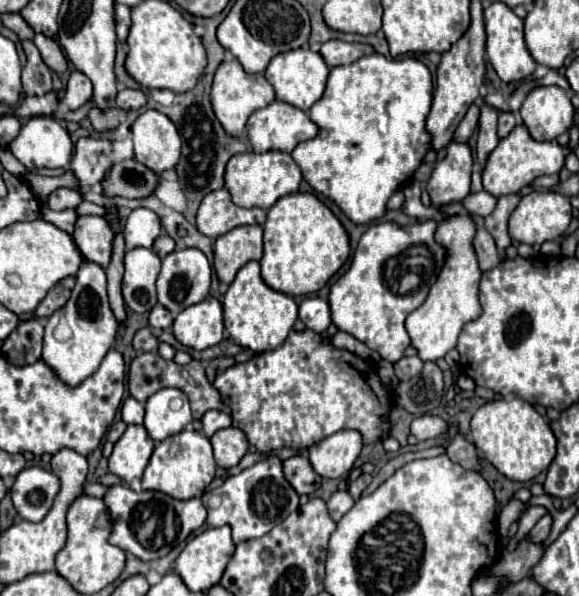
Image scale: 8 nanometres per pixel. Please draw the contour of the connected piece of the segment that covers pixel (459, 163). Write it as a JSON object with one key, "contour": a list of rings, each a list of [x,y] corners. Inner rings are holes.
{"contour":[[[450,142],[448,156],[442,162],[436,162],[426,186],[432,206],[438,208],[464,200],[470,194],[470,174],[472,154],[468,144]]]}

